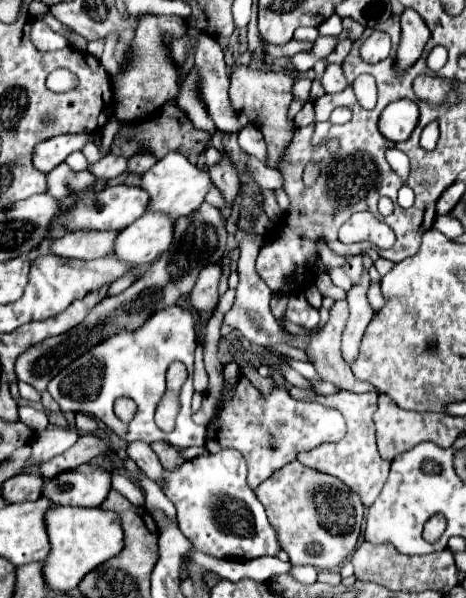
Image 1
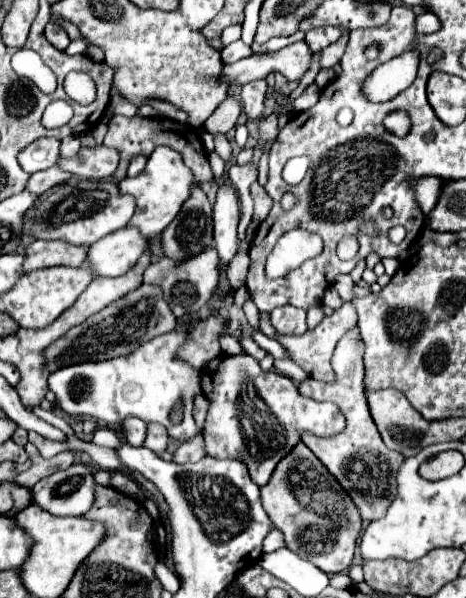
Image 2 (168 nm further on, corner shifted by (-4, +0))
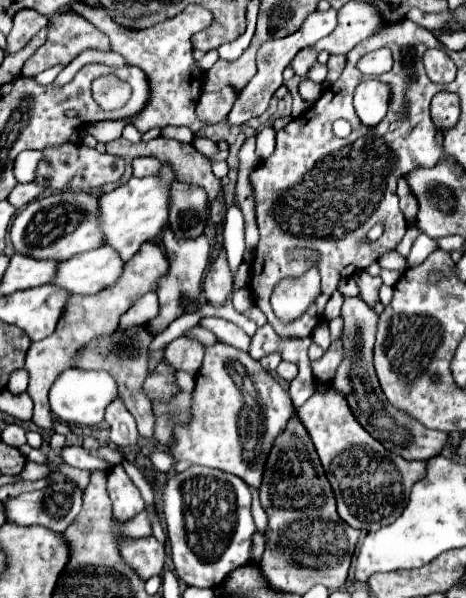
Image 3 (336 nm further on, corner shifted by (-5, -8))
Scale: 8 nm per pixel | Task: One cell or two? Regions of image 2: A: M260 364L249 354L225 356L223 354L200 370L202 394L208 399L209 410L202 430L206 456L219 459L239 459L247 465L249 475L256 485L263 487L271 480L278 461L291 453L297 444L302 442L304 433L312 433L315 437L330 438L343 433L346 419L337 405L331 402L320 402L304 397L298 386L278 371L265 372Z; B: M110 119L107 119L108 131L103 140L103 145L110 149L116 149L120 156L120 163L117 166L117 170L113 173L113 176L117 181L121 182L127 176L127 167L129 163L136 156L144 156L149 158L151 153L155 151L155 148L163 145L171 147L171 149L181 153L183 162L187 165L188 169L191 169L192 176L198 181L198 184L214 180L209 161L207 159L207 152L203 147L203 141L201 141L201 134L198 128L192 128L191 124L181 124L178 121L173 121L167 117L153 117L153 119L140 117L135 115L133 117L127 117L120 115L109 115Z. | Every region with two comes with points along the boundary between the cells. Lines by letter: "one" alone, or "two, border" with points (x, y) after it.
A: one
B: one

